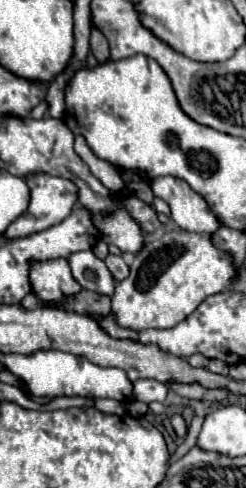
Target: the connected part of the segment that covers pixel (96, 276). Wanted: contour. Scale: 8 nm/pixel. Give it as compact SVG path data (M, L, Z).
M91 250L73 252L73 256L69 256L69 266L73 270L73 278L81 284L81 288L93 290L101 296L113 294L115 288L113 274L105 266L105 262L99 260Z

